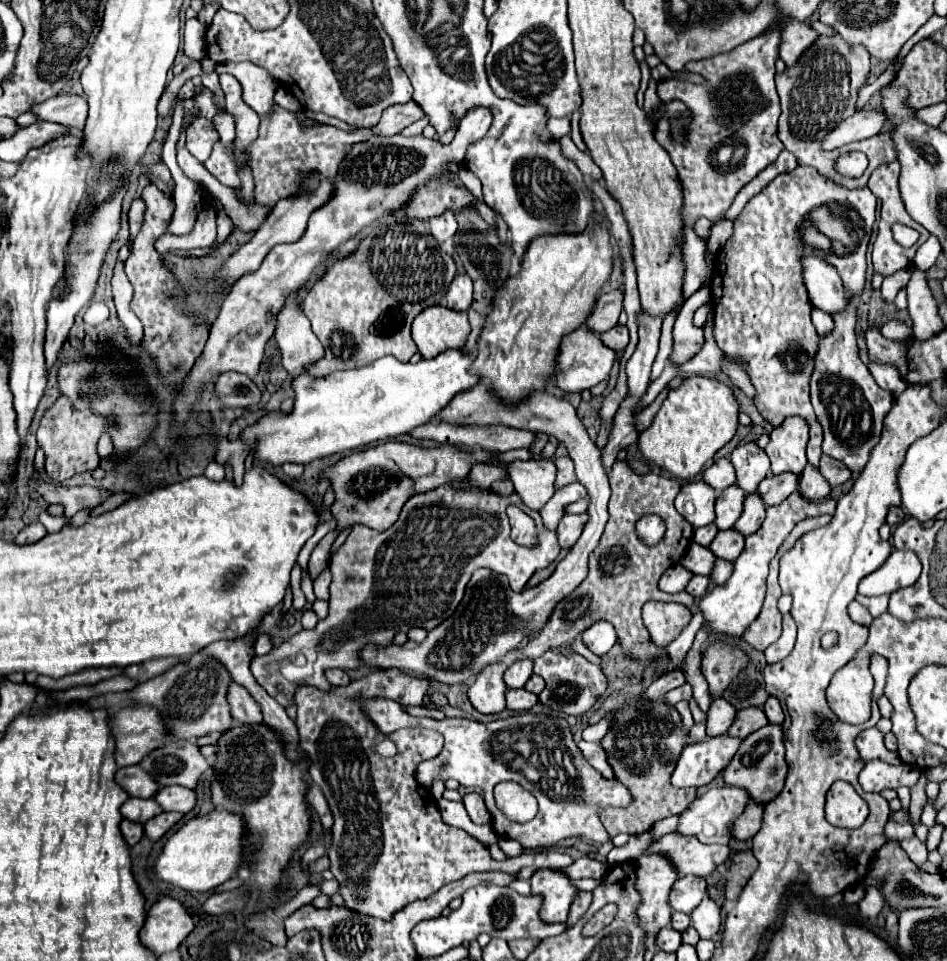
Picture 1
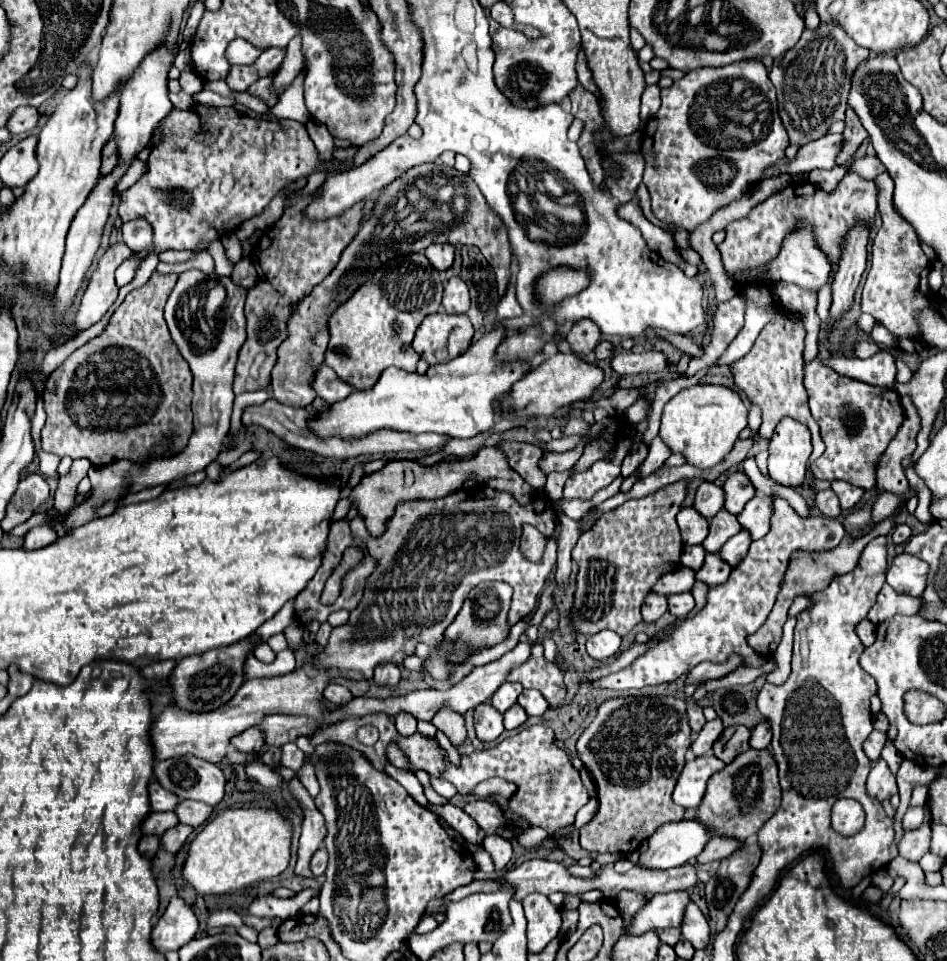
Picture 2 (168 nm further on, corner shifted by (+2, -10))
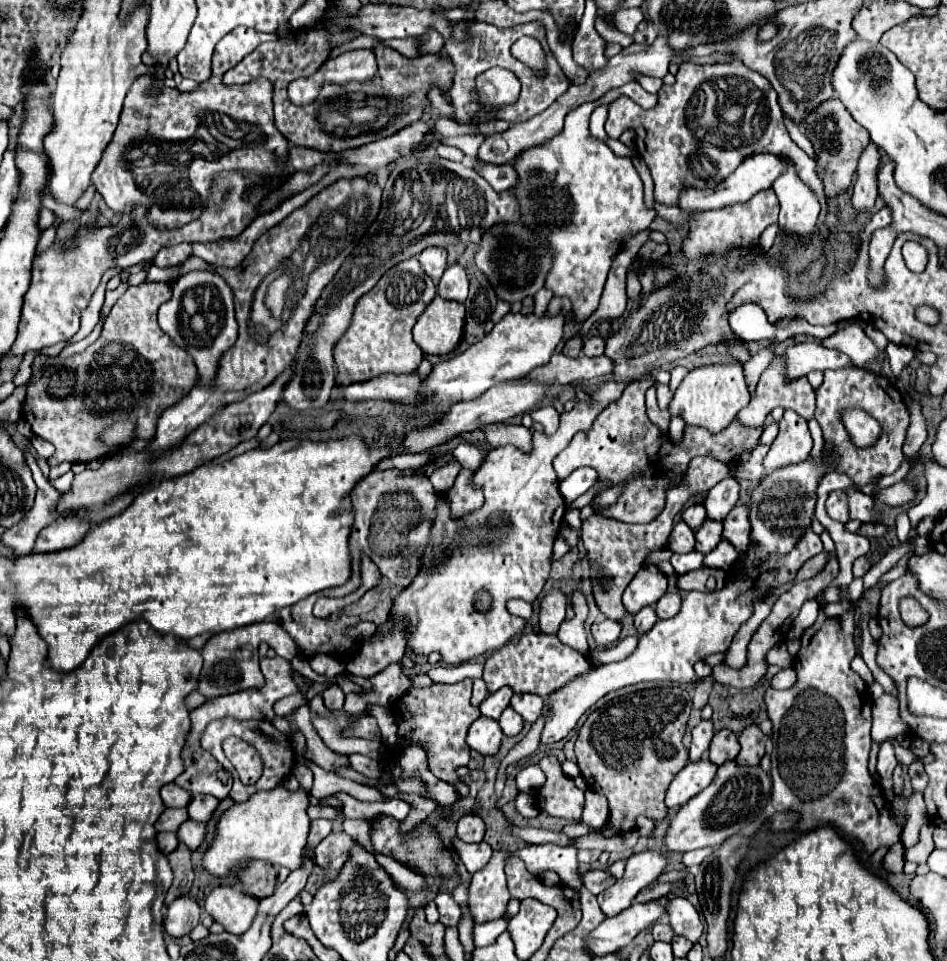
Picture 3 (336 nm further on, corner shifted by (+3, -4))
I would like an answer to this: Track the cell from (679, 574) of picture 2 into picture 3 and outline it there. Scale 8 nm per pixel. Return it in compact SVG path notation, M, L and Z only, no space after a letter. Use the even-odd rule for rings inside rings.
M643 566L629 588L623 592L623 606L627 614L637 614L645 606L653 606L667 592L667 578L655 566Z

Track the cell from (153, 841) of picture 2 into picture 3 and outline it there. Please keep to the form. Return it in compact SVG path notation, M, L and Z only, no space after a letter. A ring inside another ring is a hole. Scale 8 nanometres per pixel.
M159 832L157 834L157 844L159 844L161 852L167 856L167 854L171 854L179 846L179 838L173 832Z

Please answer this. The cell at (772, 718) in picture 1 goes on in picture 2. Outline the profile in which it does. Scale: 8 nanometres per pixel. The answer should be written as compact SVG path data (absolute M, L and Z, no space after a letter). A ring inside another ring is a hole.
M760 722L754 730L752 730L752 738L750 738L750 746L754 748L768 748L772 740L772 728L768 726L768 722Z

